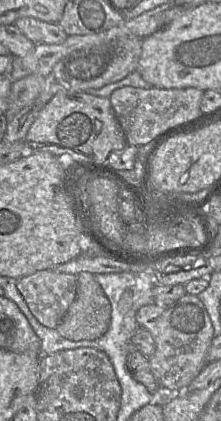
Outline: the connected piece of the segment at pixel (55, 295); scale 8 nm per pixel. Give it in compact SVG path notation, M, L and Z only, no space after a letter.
M40 270L16 280L33 316L43 326L56 329L75 299L77 275Z

